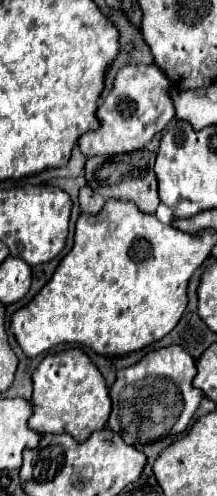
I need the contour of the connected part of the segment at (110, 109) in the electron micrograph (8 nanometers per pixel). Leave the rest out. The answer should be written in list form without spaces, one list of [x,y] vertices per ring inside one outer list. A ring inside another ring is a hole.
[[[126,65],[118,71],[114,89],[102,99],[98,107],[98,119],[102,127],[92,133],[84,133],[78,139],[78,147],[86,157],[94,155],[120,155],[146,147],[146,143],[160,133],[166,123],[176,115],[174,101],[168,95],[168,79],[156,65]]]

